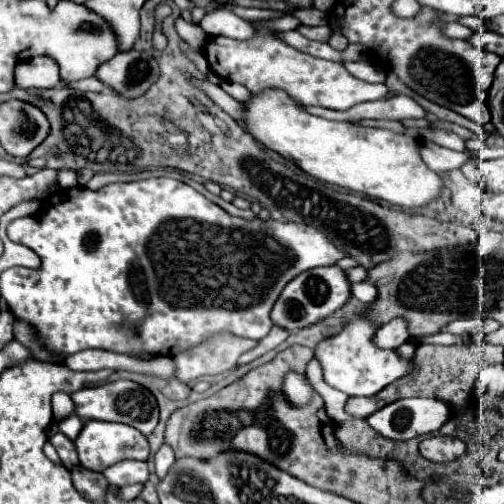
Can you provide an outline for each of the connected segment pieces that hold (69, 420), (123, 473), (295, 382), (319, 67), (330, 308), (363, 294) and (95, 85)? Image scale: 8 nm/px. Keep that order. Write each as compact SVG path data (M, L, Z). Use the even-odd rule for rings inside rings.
M70 415L70 417L66 417L64 421L60 421L60 431L62 431L68 439L72 439L72 441L74 441L74 439L78 437L78 433L80 433L82 425L84 425L84 421L82 421L80 417Z
M123 460L103 471L108 483L116 487L124 487L130 483L144 483L149 474L147 462L136 460Z
M290 373L284 379L284 393L288 395L288 399L296 405L306 405L310 401L310 393L312 393L312 385L300 377L298 373Z
M254 27L254 31L256 33L246 41L230 39L224 35L210 37L204 45L204 57L208 59L212 73L220 75L224 81L244 85L250 93L258 93L266 87L278 87L304 105L318 105L336 111L346 111L364 101L384 99L388 93L386 85L370 85L354 79L342 67L342 63L318 59L286 45L272 29Z
M338 265L310 269L310 271L304 271L302 275L298 275L296 279L292 279L284 287L282 295L274 303L270 317L276 325L280 325L288 331L302 329L302 327L308 327L312 323L326 319L336 309L340 309L348 299L350 299L350 281L348 281L348 275L344 269L340 269Z
M364 281L364 283L354 283L354 285L352 285L352 295L354 295L356 299L360 299L362 303L372 305L372 303L376 301L376 297L378 297L378 289L376 289L372 283L368 283L368 281Z
M90 77L90 79L84 79L84 81L76 81L76 83L70 83L66 85L70 89L76 89L76 91L94 91L94 93L100 93L104 89L108 89L104 83L98 83L98 79Z

